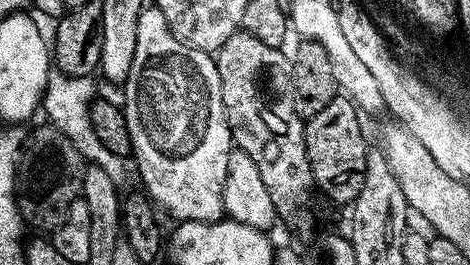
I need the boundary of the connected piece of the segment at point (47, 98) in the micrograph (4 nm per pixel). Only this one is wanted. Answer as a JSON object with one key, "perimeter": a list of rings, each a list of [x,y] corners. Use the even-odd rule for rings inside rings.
{"perimeter":[[[49,74],[48,84],[44,89],[42,111],[48,114],[47,122],[51,126],[57,127],[62,133],[66,133],[66,137],[70,137],[74,149],[78,149],[89,164],[100,166],[117,185],[120,185],[123,184],[125,160],[121,156],[110,153],[110,149],[106,149],[102,141],[98,141],[98,133],[94,133],[94,125],[90,121],[88,106],[98,95],[94,80],[92,75]]]}

